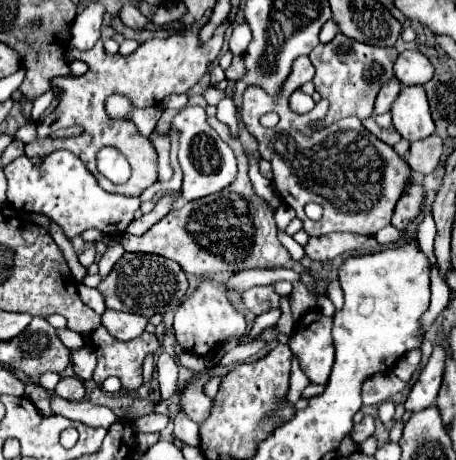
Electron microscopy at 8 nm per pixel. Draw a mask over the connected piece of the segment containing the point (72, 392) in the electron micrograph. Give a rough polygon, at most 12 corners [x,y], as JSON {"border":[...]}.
{"border":[[62,377],[54,393],[82,401],[86,389],[78,377]]}

